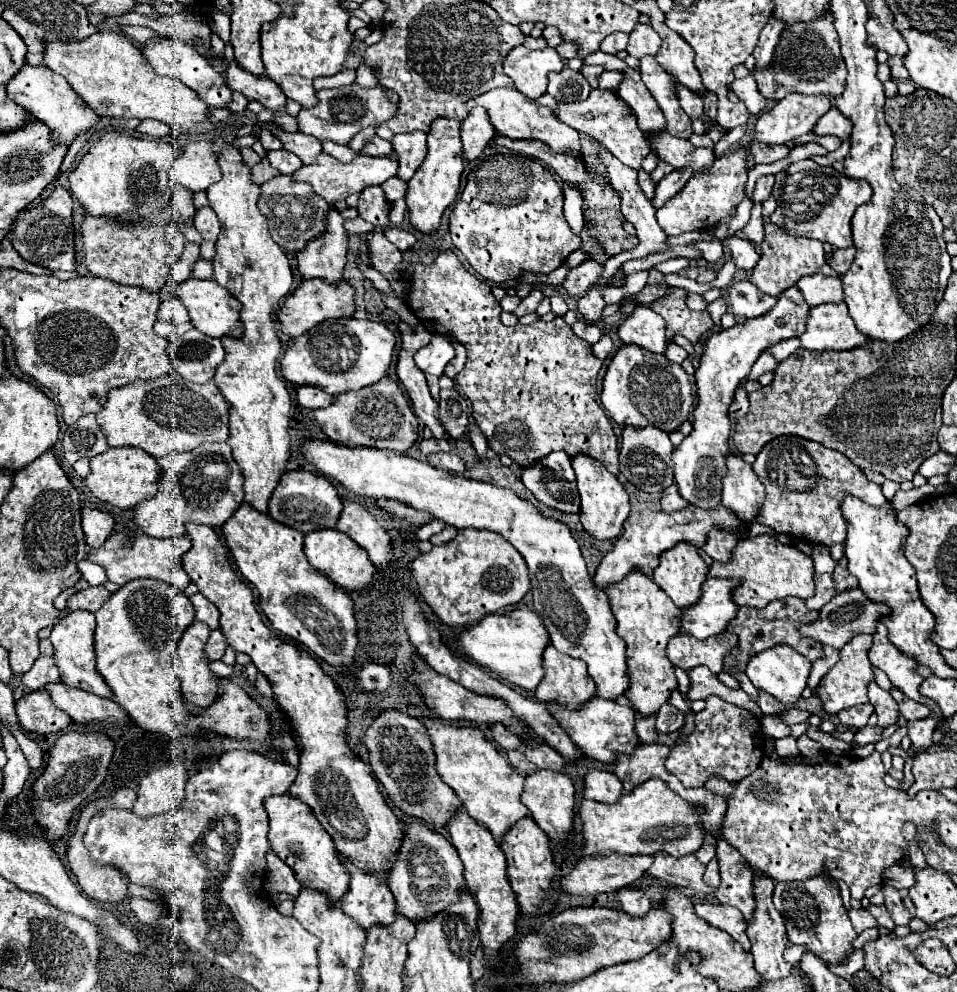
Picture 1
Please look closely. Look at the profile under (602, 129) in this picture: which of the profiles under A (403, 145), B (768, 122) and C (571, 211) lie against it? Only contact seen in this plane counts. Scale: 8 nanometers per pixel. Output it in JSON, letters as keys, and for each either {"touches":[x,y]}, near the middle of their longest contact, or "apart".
{"A":"apart","B":"apart","C":"apart"}

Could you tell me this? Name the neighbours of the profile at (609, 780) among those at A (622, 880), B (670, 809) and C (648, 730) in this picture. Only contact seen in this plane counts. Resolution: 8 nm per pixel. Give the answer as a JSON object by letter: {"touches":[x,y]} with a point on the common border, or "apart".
{"A":"apart","B":{"touches":[602,801]},"C":"apart"}

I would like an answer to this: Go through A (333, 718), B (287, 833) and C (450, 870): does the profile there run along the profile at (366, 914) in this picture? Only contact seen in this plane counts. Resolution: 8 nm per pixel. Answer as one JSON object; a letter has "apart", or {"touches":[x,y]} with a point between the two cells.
{"A":{"touches":[363,870]},"B":{"touches":[349,879]},"C":{"touches":[393,896]}}

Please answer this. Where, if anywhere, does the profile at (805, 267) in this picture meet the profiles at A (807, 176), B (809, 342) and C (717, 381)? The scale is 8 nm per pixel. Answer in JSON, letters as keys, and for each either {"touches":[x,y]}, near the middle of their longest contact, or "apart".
{"A":{"touches":[793,234]},"B":"apart","C":{"touches":[786,289]}}

